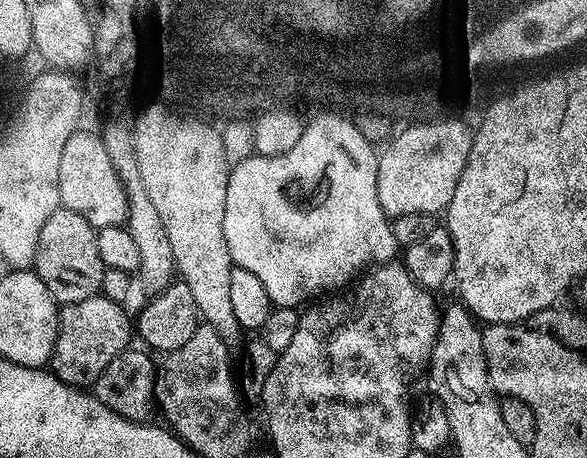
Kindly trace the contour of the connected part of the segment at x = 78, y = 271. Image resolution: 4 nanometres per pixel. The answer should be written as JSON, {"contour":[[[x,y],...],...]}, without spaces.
{"contour":[[[59,206],[58,211],[48,217],[46,231],[43,232],[42,248],[33,261],[33,270],[48,285],[52,297],[65,305],[84,301],[99,294],[104,281],[106,266],[100,261],[100,249],[96,249],[98,232],[80,213]]]}

